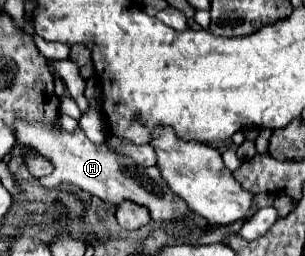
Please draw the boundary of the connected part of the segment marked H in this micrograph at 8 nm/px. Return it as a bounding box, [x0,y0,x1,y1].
[17,122,187,224]

